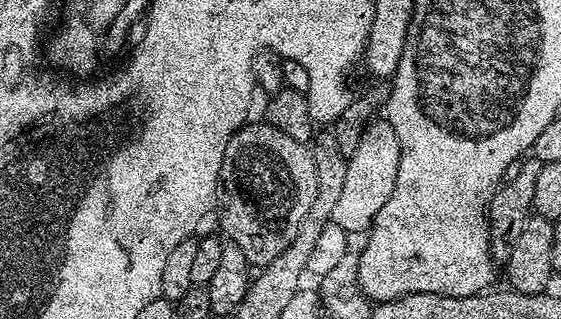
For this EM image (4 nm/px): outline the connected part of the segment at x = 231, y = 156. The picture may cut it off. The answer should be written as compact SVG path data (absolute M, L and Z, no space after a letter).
M268 123L253 124L242 124L227 143L219 182L219 209L221 205L221 225L226 233L224 236L229 236L228 240L237 245L239 251L243 251L250 265L264 267L283 255L287 247L291 247L303 219L307 219L307 211L311 211L311 203L315 203L317 176L313 151L306 142L291 139L291 135L283 135L283 131Z

